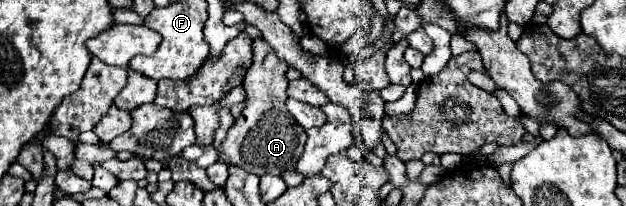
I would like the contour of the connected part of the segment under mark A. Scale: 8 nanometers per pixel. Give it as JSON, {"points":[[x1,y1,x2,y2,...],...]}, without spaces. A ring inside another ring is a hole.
{"points":[[253,40,253,64,243,78,245,88,245,108,237,122,229,128,227,138,221,146,223,160,233,162,235,166,243,166,247,172,263,176,277,174,281,176,285,170,293,168,303,154,303,146,307,140,305,130,289,116,285,108,287,100,287,80,285,80,287,64,277,58,273,48,265,40],[251,132,251,134,249,134],[243,140,245,140,245,162,243,162]]}

